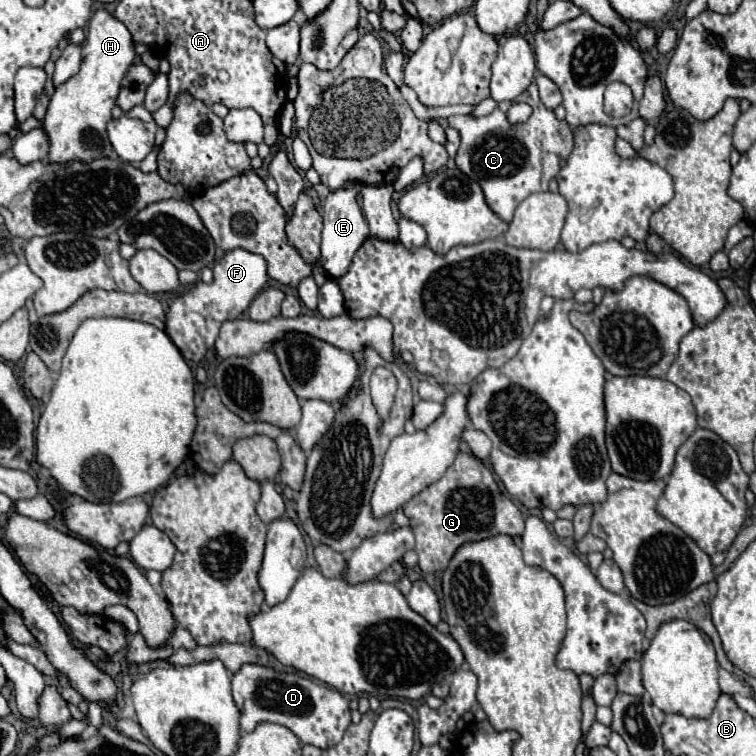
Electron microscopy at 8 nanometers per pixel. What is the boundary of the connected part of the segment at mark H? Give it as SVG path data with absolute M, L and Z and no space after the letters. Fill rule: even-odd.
M99 9L89 21L87 39L81 47L83 63L79 73L55 89L43 119L43 131L49 137L49 163L89 163L101 157L115 157L105 125L111 121L111 109L115 107L121 79L135 59L133 39L121 21Z

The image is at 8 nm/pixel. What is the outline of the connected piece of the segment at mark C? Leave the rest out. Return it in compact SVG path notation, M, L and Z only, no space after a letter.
M533 83L523 91L515 103L527 103L533 109L533 115L527 123L509 125L505 113L509 103L499 103L495 111L487 117L471 119L469 115L449 117L449 125L459 129L461 145L457 151L457 167L475 179L485 193L489 207L503 219L511 221L515 207L535 191L547 191L549 181L559 173L559 161L569 157L573 149L573 133L567 121L559 121L551 109L547 109L537 93Z

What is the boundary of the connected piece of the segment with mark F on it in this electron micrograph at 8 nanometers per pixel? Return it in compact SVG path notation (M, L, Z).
M233 249L225 253L213 267L213 283L197 281L187 293L177 297L169 305L165 333L171 337L181 355L193 363L199 363L207 349L215 345L219 327L227 319L241 317L255 295L267 285L267 265L261 255L245 249Z

